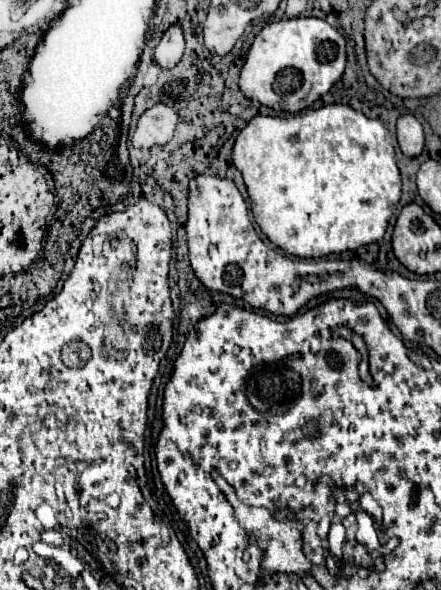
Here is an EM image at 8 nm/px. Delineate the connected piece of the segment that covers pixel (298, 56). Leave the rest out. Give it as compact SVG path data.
M293 17L261 29L249 47L239 89L247 99L259 101L275 113L297 113L333 87L343 75L345 63L345 39L337 29L317 17Z

